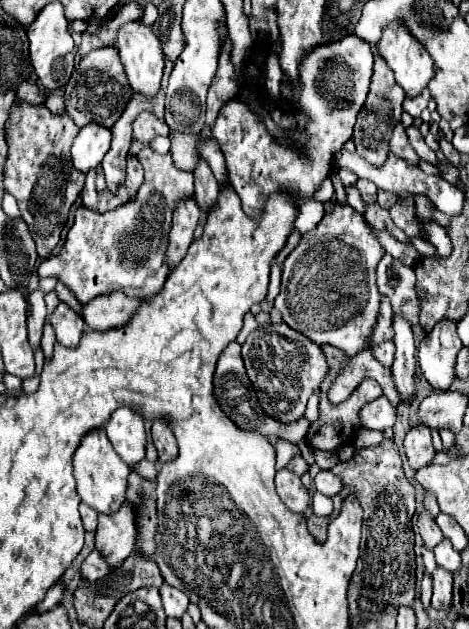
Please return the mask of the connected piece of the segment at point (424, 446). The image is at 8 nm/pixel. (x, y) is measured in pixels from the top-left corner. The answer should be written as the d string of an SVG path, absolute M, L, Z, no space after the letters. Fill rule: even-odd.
M417 425L413 427L407 435L405 435L405 453L409 459L409 465L413 469L421 469L429 463L433 463L435 457L435 449L431 443L431 429L425 425Z

